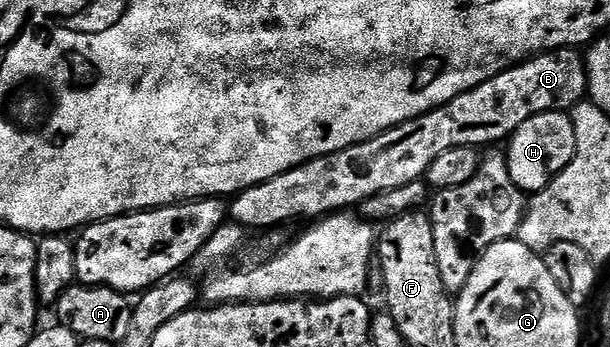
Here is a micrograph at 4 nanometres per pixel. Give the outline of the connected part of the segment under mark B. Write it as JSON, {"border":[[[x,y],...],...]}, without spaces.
{"border":[[[569,47],[544,51],[453,97],[453,101],[434,107],[432,111],[405,121],[377,137],[332,155],[311,159],[269,181],[246,187],[230,200],[230,218],[244,229],[275,229],[287,225],[283,223],[290,219],[315,221],[358,208],[369,197],[401,185],[420,182],[426,176],[429,165],[433,165],[433,157],[445,153],[445,149],[483,149],[498,144],[495,143],[498,139],[503,141],[512,136],[527,119],[546,111],[570,112],[572,107],[584,102],[587,94],[584,56]]]}

